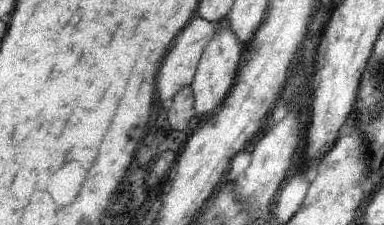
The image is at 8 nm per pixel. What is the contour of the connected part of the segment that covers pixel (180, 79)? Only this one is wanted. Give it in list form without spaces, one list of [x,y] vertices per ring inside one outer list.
[[[193,17],[187,27],[183,27],[181,33],[173,39],[169,53],[163,57],[163,63],[155,75],[155,91],[165,105],[181,87],[191,85],[203,48],[213,37],[215,27],[217,22]]]

